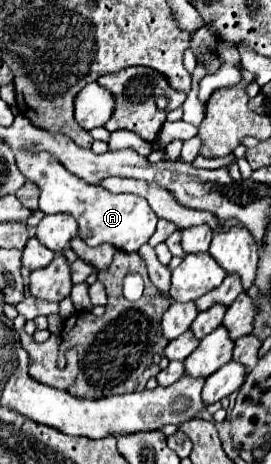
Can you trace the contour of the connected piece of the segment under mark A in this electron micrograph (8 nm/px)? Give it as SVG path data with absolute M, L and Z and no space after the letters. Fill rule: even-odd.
M18 151L16 163L22 175L40 187L40 209L44 213L70 213L72 217L76 217L80 225L78 235L90 247L112 243L116 249L134 253L156 231L158 217L146 201L132 201L132 195L112 195L110 191L104 191L104 187L88 185L48 153L28 155L28 151Z

